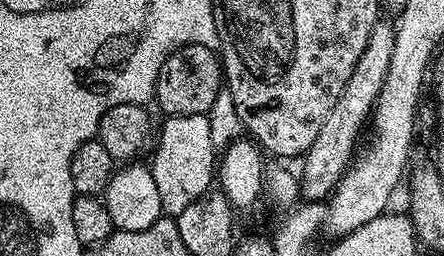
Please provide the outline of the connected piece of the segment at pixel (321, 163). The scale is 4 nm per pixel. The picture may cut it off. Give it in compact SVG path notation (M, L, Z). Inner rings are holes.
M378 20L375 28L371 28L371 40L363 50L363 56L359 56L359 64L355 66L351 80L347 80L347 88L343 88L343 96L335 100L335 108L331 108L323 128L319 128L311 148L303 155L299 181L300 197L304 201L324 203L337 189L337 183L354 161L355 153L359 148L357 137L360 136L361 129L370 121L379 92L383 92L383 80L387 78L391 52L395 49L395 34L396 29L392 21Z

